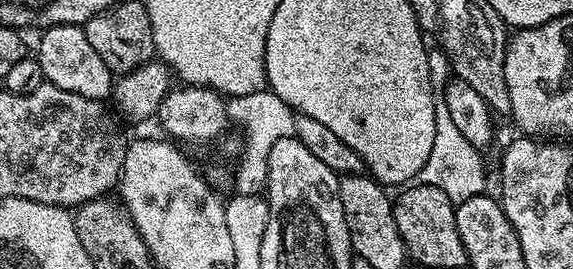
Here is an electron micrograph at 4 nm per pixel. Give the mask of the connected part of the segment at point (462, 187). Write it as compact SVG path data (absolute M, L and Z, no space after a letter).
M432 50L429 54L428 66L430 87L438 94L435 95L433 102L436 133L435 139L432 140L431 155L428 156L424 168L421 169L419 179L423 185L440 189L440 192L444 192L444 196L448 196L448 200L454 205L458 205L464 203L471 196L485 193L487 189L486 174L481 153L474 146L469 145L468 140L457 131L456 124L453 123L452 116L449 115L448 106L440 95L453 77L449 59L443 51Z

